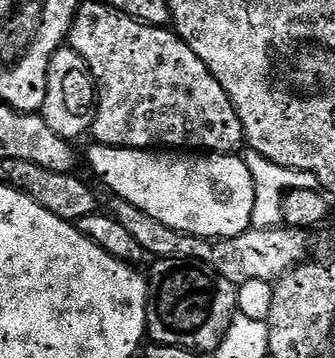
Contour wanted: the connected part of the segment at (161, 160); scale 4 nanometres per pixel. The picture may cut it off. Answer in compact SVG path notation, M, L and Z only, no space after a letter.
M95 143L88 150L88 162L119 201L134 204L176 231L200 238L233 238L251 229L253 176L239 155L122 149Z

